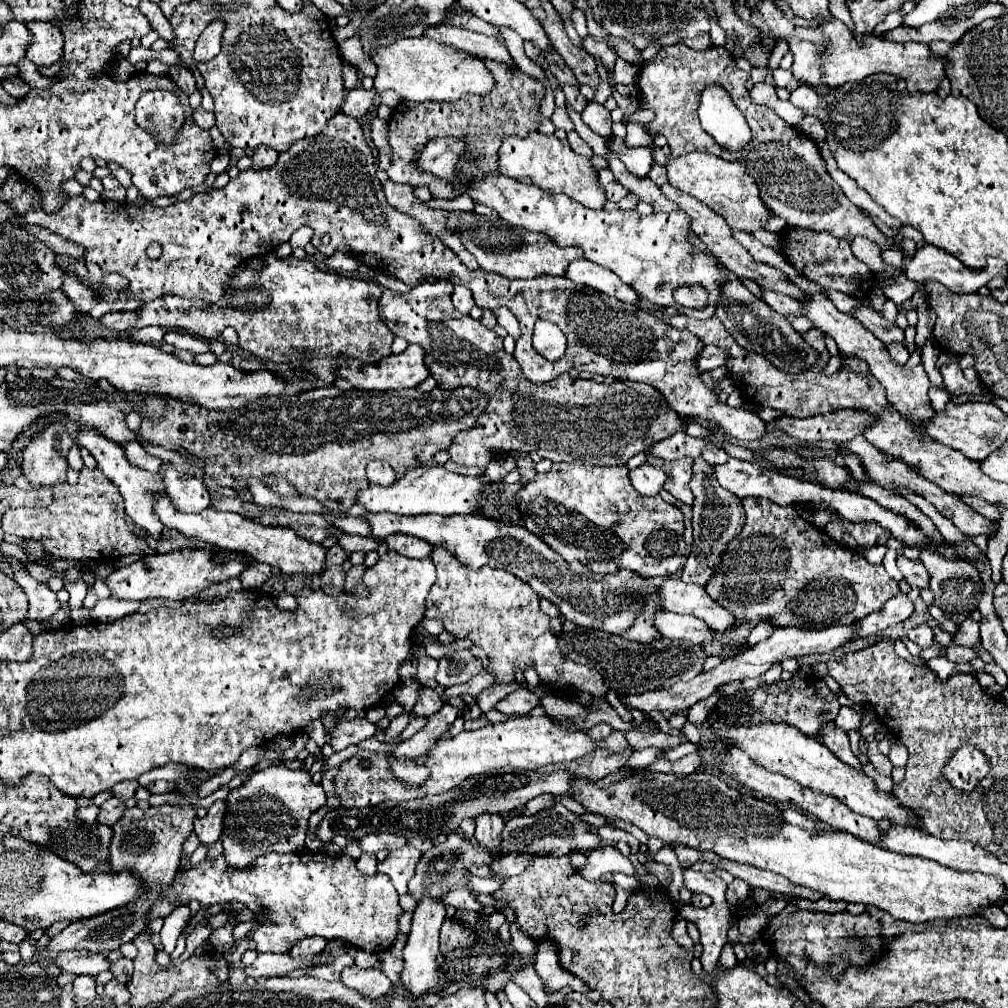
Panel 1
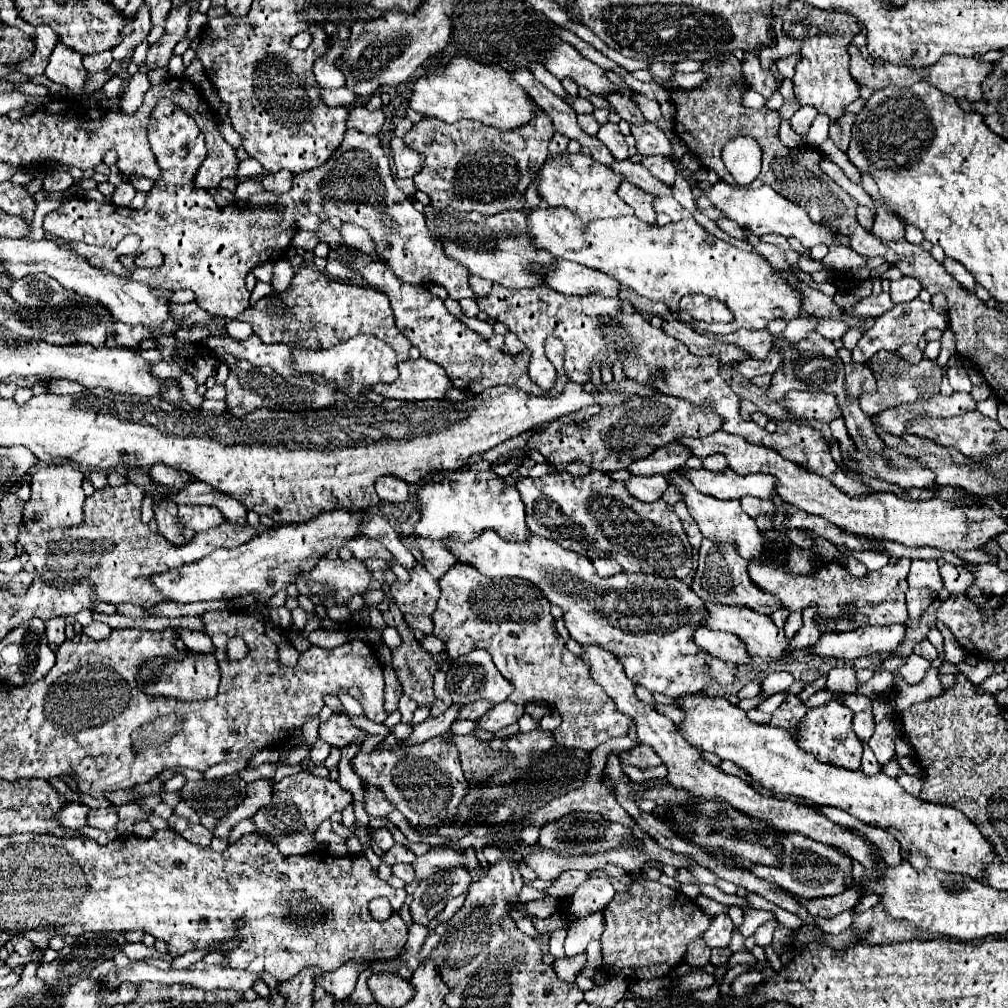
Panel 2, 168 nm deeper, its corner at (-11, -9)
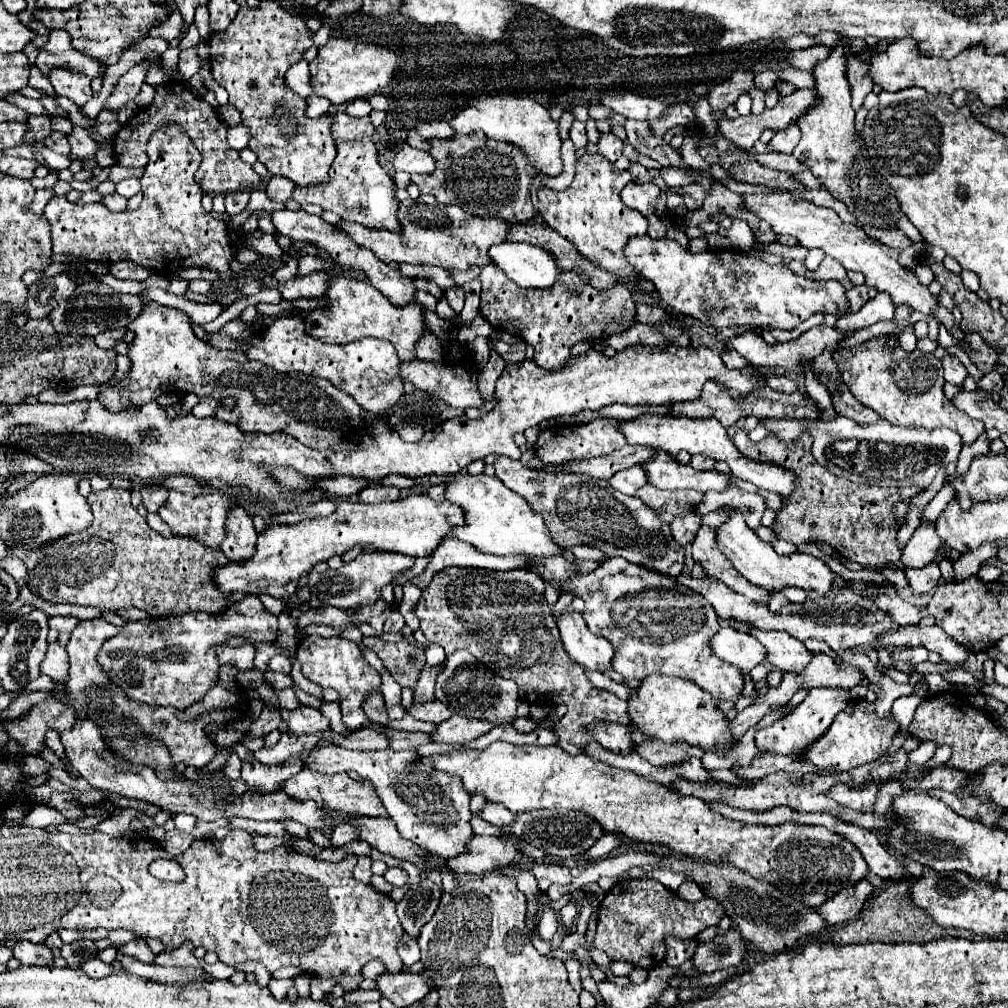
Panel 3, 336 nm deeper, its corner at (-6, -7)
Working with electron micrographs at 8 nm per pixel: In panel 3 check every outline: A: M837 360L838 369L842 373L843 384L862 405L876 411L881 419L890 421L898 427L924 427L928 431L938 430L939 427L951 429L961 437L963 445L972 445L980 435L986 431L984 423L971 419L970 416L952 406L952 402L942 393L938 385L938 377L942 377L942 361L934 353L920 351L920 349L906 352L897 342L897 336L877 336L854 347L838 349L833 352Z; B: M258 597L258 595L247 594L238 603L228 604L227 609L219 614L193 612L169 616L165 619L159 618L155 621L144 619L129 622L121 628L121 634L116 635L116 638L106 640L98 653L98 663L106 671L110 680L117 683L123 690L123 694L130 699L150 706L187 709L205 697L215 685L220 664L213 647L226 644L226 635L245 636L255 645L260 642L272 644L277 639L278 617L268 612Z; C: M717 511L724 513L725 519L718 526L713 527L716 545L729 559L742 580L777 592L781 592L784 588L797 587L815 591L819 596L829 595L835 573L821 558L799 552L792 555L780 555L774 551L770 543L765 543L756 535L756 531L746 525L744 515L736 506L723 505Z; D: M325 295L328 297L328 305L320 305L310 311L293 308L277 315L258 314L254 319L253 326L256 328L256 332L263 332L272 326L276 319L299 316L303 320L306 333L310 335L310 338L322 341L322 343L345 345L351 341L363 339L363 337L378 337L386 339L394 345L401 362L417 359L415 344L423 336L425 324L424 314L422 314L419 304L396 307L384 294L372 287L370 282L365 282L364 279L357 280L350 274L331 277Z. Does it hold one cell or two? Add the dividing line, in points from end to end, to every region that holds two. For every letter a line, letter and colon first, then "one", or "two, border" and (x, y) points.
A: one
B: one
C: one
D: one

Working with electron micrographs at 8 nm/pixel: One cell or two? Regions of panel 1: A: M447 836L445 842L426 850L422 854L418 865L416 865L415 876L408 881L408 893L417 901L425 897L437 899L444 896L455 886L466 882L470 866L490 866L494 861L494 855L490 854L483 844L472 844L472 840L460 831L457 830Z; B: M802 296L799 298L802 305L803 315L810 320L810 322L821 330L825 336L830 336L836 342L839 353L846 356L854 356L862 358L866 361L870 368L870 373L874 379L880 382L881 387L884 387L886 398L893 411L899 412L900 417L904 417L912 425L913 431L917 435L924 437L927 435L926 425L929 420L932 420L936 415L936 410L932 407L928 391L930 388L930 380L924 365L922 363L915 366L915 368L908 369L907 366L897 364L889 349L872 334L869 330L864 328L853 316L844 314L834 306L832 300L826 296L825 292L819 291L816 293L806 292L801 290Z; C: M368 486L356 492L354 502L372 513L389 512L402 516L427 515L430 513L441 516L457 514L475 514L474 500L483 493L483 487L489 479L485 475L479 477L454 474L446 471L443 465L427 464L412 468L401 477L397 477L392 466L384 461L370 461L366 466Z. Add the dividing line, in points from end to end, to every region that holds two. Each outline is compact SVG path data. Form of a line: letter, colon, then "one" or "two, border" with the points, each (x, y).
A: one
B: one
C: two, border (398, 478), (389, 485), (369, 483)

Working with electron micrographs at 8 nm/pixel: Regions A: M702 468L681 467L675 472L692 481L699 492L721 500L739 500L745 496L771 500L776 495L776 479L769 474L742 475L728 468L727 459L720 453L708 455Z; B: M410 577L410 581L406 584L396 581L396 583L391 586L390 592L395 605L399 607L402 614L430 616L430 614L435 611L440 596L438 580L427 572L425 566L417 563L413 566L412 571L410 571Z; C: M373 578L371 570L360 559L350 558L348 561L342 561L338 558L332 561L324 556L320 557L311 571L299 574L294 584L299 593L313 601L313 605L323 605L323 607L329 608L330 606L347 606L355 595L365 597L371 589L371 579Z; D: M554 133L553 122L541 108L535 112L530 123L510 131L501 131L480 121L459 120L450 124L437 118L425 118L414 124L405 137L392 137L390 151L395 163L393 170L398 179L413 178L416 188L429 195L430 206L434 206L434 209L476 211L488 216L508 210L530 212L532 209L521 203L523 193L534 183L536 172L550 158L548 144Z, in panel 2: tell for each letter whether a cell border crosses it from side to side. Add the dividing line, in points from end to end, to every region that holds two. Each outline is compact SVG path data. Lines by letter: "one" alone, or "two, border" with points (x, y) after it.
A: two, border (701, 468), (713, 471), (728, 468)
B: one
C: one
D: two, border (403, 138), (402, 140), (423, 158), (422, 167), (412, 177)

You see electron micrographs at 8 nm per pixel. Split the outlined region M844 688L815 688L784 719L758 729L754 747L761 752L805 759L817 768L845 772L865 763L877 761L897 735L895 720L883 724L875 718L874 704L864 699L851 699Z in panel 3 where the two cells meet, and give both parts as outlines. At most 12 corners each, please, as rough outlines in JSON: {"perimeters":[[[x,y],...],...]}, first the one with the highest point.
{"perimeters":[[[815,688],[784,719],[758,729],[761,752],[804,759],[851,700]],[[851,699],[806,751],[817,768],[845,772],[877,761],[895,720]]]}

